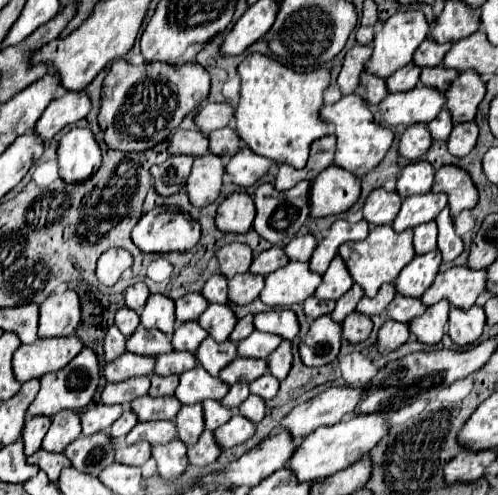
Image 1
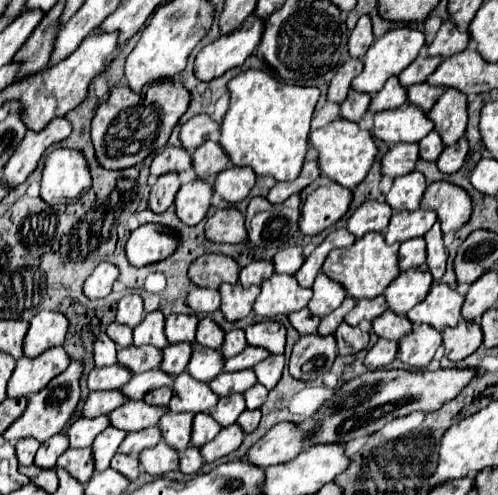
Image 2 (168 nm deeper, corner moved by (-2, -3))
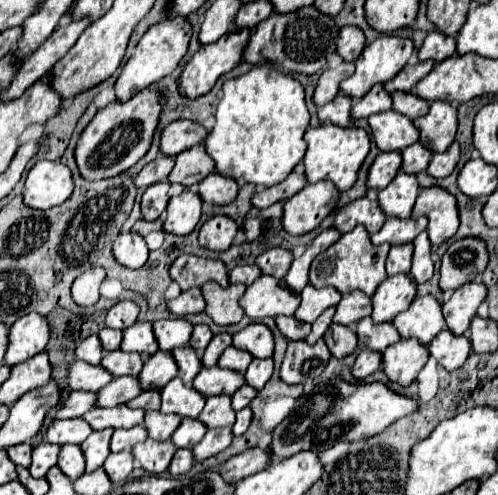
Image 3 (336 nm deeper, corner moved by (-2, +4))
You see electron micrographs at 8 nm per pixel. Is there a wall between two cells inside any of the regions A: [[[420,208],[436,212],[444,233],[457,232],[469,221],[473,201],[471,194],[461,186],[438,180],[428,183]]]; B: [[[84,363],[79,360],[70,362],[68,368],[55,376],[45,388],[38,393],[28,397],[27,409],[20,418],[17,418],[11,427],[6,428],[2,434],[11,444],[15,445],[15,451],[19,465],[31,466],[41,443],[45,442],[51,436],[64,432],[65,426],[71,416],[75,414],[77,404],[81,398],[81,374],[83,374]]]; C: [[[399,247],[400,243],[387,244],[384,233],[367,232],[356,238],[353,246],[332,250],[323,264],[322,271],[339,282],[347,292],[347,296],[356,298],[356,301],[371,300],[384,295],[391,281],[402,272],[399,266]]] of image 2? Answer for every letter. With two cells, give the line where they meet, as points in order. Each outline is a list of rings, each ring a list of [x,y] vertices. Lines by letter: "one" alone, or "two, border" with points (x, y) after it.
A: one
B: two, border (40, 443), (34, 437), (27, 436), (21, 437), (13, 444)
C: one

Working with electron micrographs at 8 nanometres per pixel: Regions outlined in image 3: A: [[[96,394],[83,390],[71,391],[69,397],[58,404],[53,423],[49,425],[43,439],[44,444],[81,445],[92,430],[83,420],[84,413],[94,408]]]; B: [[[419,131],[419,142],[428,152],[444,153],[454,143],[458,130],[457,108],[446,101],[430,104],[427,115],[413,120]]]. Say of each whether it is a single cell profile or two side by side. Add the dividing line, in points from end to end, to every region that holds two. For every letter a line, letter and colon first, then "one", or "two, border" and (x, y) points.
A: two, border (82, 418), (71, 417), (55, 420)
B: one

